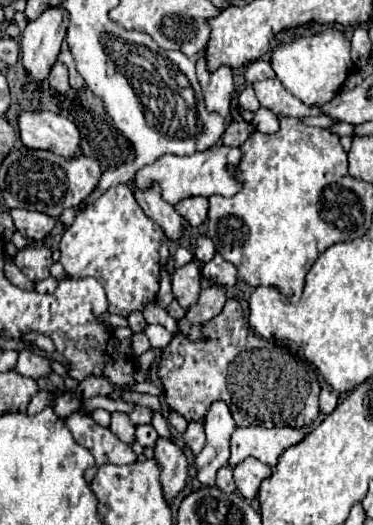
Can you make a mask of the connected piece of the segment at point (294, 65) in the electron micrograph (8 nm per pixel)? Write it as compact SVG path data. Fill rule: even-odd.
M326 27L320 33L298 37L292 43L276 47L276 51L272 51L270 61L280 83L306 105L328 103L334 97L334 93L342 89L342 83L352 73L350 41L346 41L344 33L336 27Z

